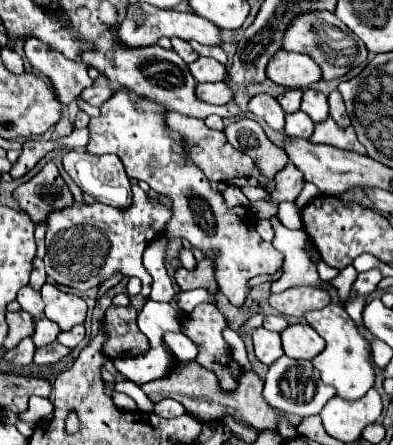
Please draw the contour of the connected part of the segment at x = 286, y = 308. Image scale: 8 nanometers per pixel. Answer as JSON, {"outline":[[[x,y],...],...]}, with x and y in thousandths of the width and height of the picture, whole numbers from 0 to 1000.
{"outline":[[[733,647],[712,661],[687,661],[687,688],[723,710],[768,715],[789,697],[814,697],[835,688],[842,667],[814,647]]]}

